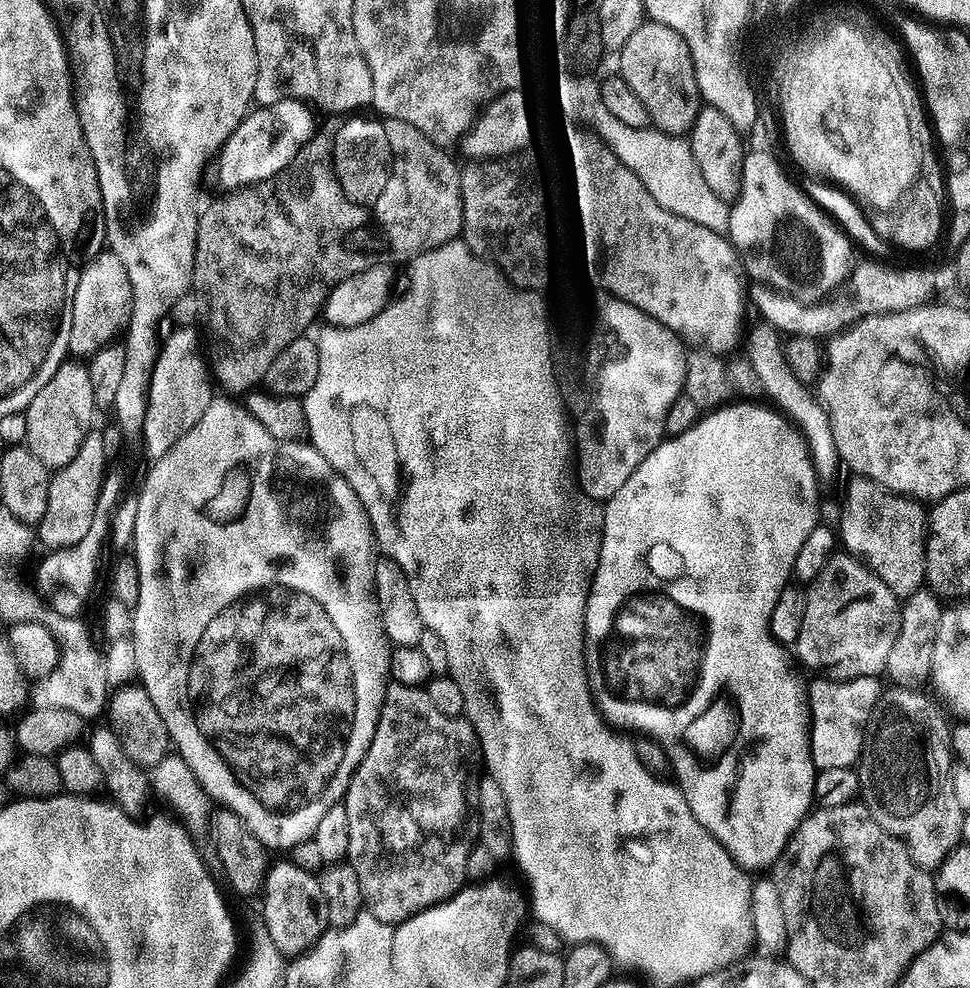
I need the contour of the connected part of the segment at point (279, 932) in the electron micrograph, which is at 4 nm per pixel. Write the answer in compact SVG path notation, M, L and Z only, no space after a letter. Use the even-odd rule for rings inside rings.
M288 860L269 863L259 900L260 912L264 915L263 931L267 932L281 956L300 956L321 936L322 923L316 909L316 876L312 872L310 874Z

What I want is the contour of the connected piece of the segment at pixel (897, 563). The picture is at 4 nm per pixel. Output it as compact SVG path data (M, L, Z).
M852 478L848 484L848 493L844 496L844 509L840 512L840 536L838 532L838 540L844 543L843 551L849 556L855 556L860 563L866 565L871 572L878 578L882 578L882 582L886 582L886 586L890 586L890 590L898 598L907 598L913 596L916 592L921 591L922 585L925 583L924 575L924 542L926 539L926 508L923 503L917 502L907 496L898 496L889 494L887 491L881 490L873 485L871 480L863 478Z

